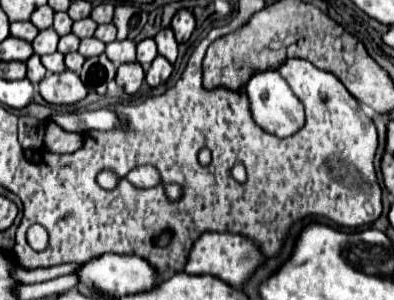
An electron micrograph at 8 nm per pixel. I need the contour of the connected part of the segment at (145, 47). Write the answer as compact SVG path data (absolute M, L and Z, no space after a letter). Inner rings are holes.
M146 38L146 40L142 40L142 42L138 44L138 62L142 64L144 70L150 68L150 64L152 64L152 60L154 60L156 56L158 56L158 52L156 52L156 42L154 42L152 38Z

